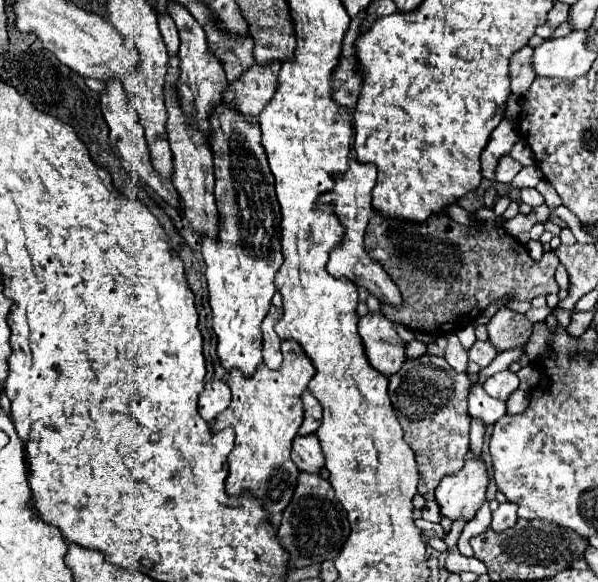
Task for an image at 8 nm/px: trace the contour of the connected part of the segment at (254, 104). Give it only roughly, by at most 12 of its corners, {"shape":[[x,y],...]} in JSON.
{"shape":[[280,61],[252,63],[228,85],[224,101],[260,115],[276,89]]}

